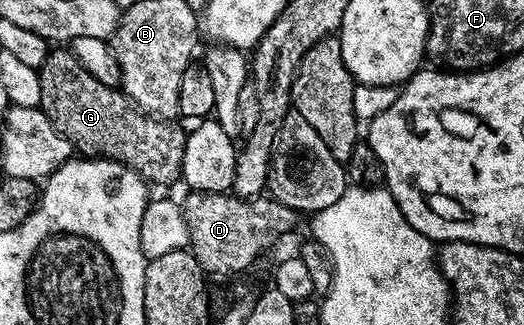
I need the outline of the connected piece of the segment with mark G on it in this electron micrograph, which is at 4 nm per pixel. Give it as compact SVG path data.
M55 47L48 52L45 63L39 69L41 79L41 103L42 109L49 123L59 134L64 137L76 154L87 159L102 159L104 161L116 161L133 172L138 173L144 181L155 185L171 185L178 182L183 176L183 156L185 155L185 143L187 133L181 126L175 125L174 120L162 117L152 117L150 113L136 109L131 100L116 86L101 83L101 79L93 79L85 67L67 47Z

